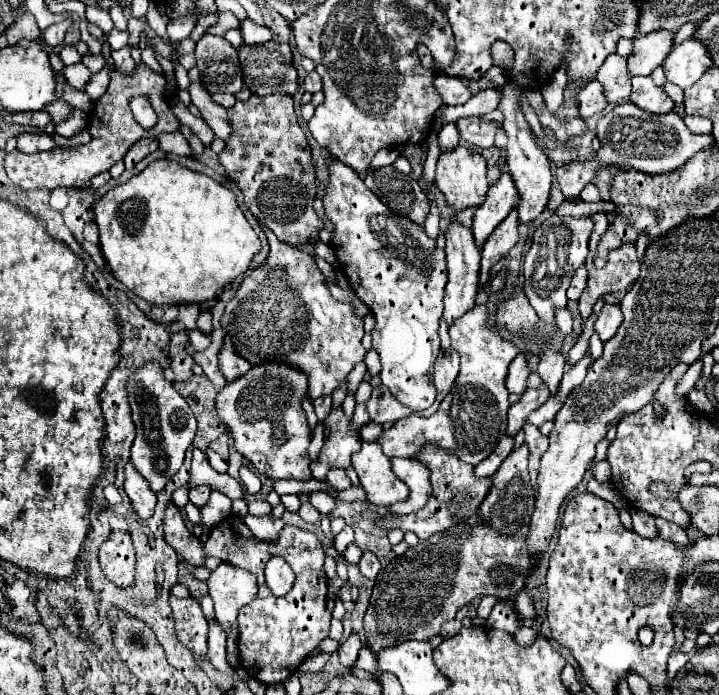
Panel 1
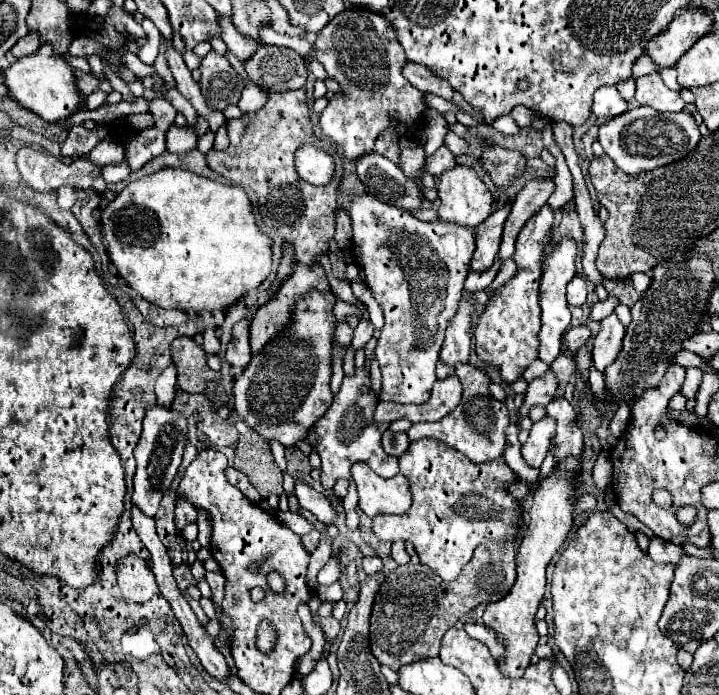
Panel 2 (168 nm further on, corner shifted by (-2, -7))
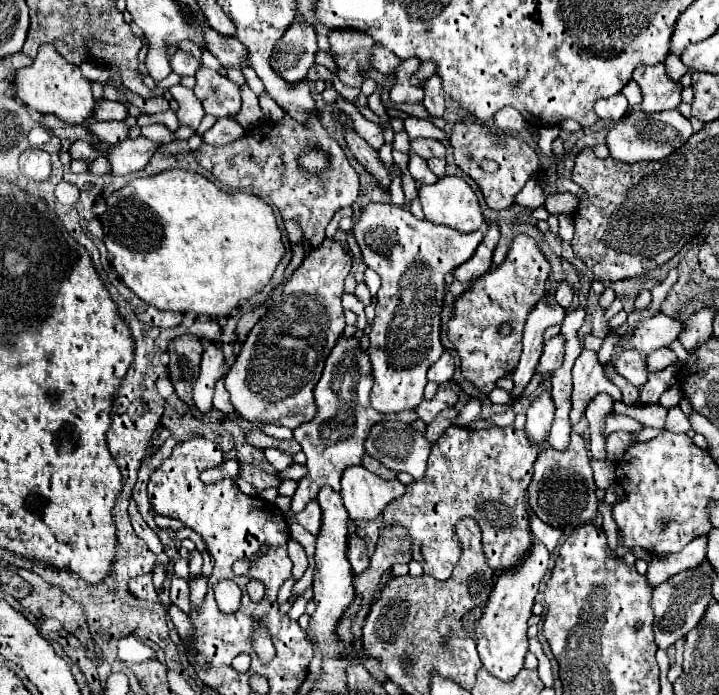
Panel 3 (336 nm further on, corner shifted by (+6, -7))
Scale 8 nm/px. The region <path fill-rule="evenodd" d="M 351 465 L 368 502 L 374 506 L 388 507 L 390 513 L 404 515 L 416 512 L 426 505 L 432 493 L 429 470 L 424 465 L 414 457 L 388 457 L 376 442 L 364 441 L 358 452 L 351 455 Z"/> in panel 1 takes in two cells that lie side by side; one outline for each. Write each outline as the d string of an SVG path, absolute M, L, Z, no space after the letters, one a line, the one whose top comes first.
M364 441L358 452L351 455L351 465L370 504L386 508L406 501L410 490L392 471L380 444Z
M389 457L392 471L406 484L410 493L406 501L394 503L388 510L393 514L410 514L422 509L430 498L429 470L415 458Z

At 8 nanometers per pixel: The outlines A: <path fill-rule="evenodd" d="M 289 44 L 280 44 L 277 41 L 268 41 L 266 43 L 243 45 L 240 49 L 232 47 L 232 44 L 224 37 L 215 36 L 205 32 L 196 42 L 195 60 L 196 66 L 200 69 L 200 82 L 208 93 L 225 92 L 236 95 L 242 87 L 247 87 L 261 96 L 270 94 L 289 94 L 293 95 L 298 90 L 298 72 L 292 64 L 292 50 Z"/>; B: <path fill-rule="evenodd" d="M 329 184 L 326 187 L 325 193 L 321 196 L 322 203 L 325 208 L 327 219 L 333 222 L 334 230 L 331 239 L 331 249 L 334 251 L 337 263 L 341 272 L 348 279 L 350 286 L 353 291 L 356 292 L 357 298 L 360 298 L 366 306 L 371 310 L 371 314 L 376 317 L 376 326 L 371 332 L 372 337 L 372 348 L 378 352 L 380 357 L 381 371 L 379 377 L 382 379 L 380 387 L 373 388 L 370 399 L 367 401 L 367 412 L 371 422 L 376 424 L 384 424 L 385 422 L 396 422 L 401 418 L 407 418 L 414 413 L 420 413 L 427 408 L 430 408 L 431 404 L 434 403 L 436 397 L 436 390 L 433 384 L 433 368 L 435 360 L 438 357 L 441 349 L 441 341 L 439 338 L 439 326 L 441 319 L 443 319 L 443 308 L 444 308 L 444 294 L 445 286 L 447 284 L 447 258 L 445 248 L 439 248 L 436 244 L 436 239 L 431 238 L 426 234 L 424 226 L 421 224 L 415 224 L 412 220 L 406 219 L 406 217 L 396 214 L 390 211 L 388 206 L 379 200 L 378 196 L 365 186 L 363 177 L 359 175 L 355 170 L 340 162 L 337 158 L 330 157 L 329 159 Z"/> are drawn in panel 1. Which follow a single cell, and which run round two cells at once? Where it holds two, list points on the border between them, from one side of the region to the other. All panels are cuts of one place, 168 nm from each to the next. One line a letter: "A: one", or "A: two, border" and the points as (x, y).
A: two, border (239, 49), (237, 59), (241, 67), (242, 82), (245, 86)
B: two, border (381, 385), (398, 399), (415, 412)

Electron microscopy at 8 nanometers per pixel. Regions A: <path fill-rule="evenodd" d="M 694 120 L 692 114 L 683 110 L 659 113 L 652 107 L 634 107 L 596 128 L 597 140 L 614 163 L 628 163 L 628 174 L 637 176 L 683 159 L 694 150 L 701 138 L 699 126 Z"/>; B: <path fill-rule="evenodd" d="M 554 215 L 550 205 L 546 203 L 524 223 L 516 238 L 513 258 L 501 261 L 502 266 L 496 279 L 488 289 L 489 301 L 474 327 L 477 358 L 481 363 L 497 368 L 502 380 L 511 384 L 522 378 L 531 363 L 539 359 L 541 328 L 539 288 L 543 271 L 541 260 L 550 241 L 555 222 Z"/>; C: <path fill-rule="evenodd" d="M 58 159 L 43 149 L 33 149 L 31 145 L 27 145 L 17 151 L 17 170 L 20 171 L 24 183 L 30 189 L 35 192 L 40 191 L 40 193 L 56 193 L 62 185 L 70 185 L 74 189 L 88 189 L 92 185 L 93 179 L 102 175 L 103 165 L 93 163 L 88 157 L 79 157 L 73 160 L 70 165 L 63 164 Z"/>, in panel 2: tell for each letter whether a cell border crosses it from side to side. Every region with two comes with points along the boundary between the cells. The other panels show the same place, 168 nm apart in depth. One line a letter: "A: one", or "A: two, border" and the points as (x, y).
A: one
B: two, border (513, 257), (516, 266), (514, 274), (504, 284), (490, 293)
C: one

